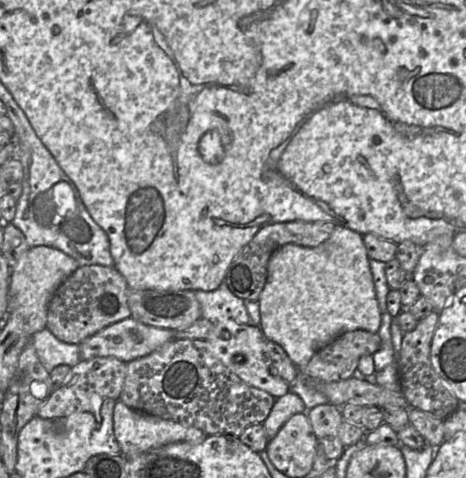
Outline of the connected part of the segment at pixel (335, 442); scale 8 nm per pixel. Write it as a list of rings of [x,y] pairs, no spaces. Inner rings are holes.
[[[332,404],[318,405],[307,411],[307,417],[318,440],[319,447],[330,461],[337,461],[344,449],[347,448],[342,445],[338,435],[339,427],[344,420],[341,408]]]

